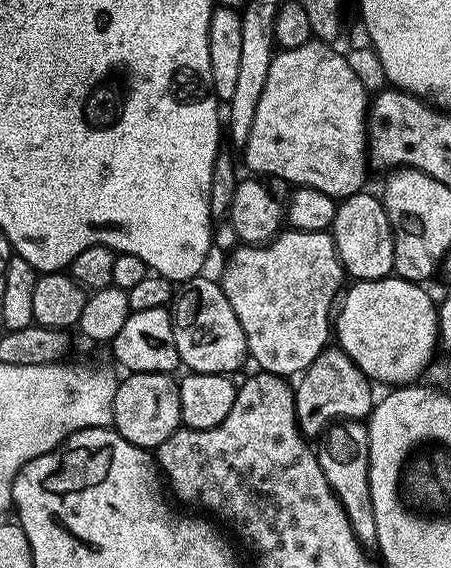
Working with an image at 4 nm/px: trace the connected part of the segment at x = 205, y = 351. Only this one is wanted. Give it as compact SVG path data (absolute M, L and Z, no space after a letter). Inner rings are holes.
M206 275L193 277L177 290L172 302L174 334L178 360L191 373L237 374L242 364L247 364L246 336L232 303L224 295L217 280L209 281Z

